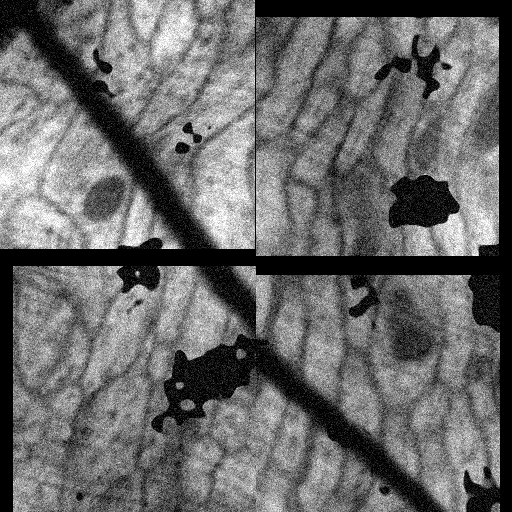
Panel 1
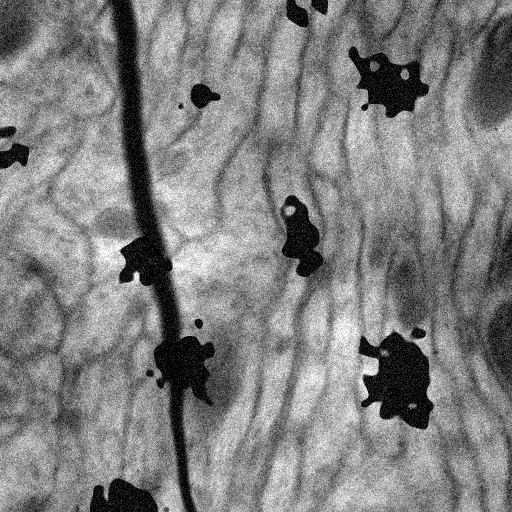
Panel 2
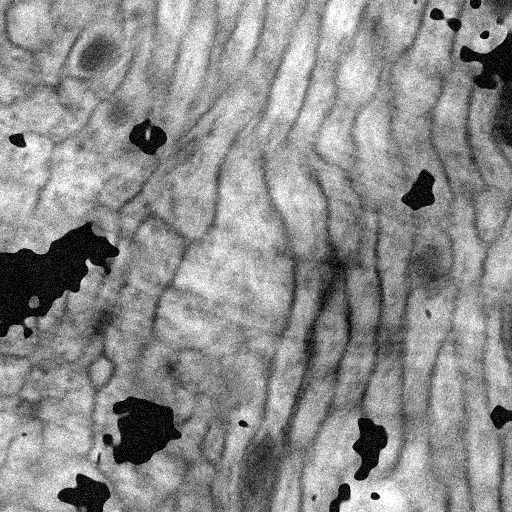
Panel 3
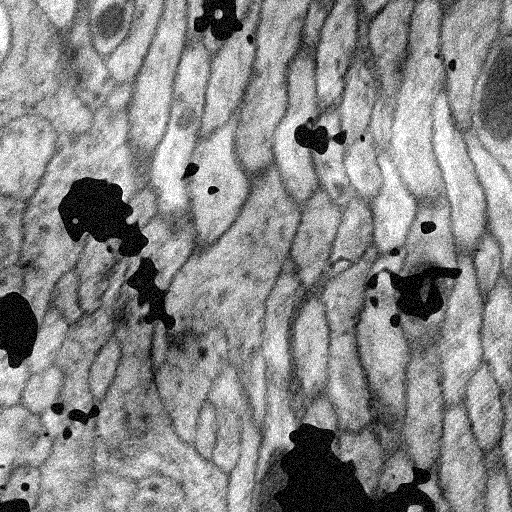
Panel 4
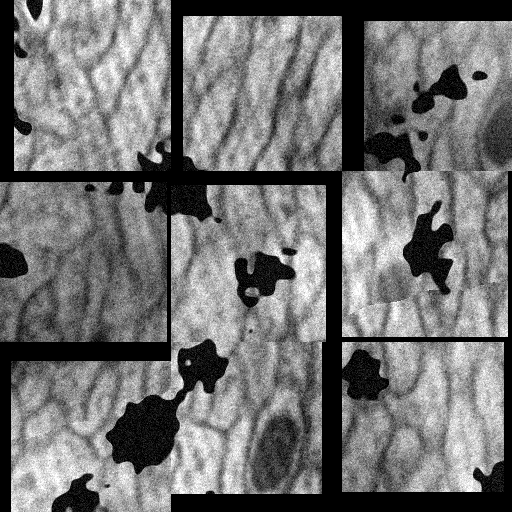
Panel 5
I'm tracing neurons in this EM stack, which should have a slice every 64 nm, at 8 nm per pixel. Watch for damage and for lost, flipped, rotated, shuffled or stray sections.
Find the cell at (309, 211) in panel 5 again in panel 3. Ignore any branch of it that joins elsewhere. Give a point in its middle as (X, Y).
(336, 146)

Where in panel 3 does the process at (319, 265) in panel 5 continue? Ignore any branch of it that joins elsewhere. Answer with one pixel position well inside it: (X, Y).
(345, 201)

